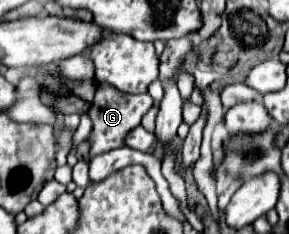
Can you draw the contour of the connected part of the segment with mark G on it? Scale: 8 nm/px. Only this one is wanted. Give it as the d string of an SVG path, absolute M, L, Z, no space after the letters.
M98 84L96 88L96 96L94 102L88 110L88 116L92 120L92 132L88 136L90 142L90 158L102 154L102 152L110 152L112 148L122 148L124 146L124 138L126 134L140 126L142 116L152 108L152 96L150 94L122 94L116 88L110 88L110 84Z

